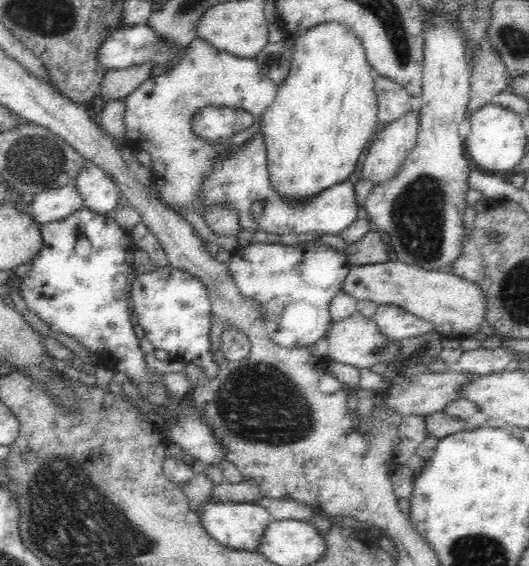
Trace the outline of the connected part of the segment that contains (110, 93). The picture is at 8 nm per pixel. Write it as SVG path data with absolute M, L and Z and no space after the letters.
M133 65L126 69L106 69L99 93L108 100L126 98L141 82L147 79L151 68L153 65Z

